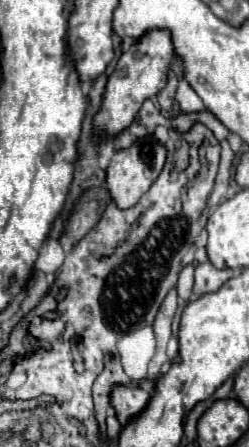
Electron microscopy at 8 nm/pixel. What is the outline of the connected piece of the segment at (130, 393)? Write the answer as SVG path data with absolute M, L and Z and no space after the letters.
M115 385L111 391L111 405L115 407L119 423L125 427L131 419L141 415L145 407L149 405L151 395L141 389L141 387L125 387L125 385Z

